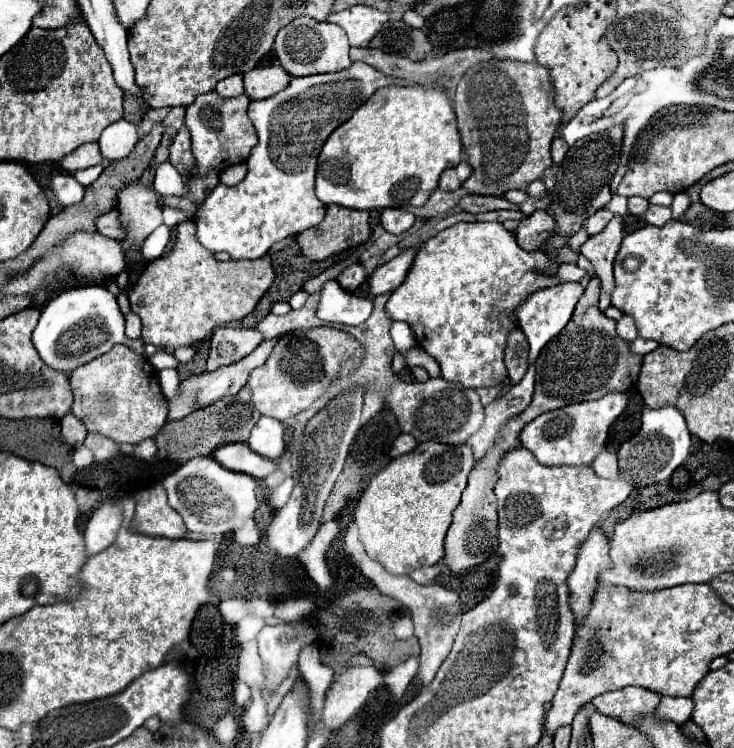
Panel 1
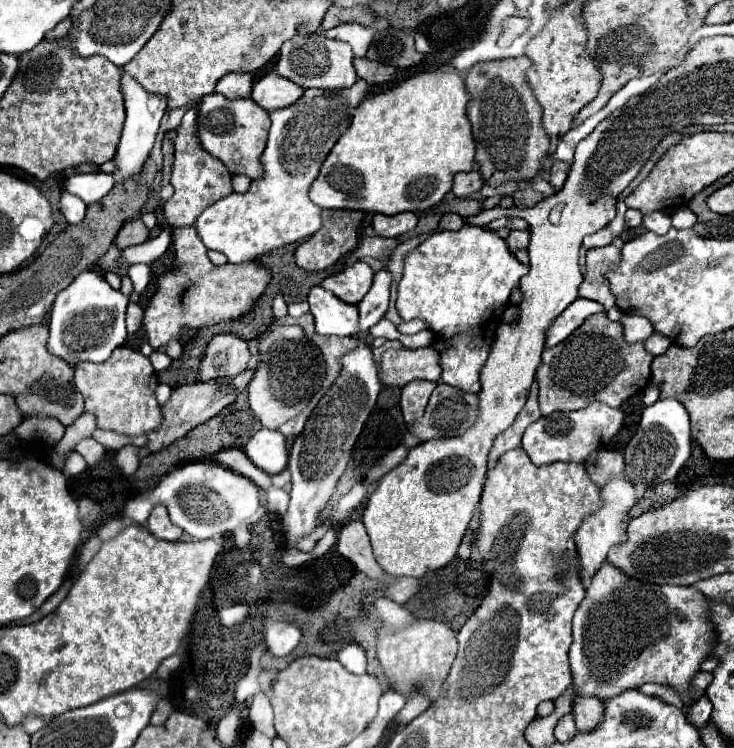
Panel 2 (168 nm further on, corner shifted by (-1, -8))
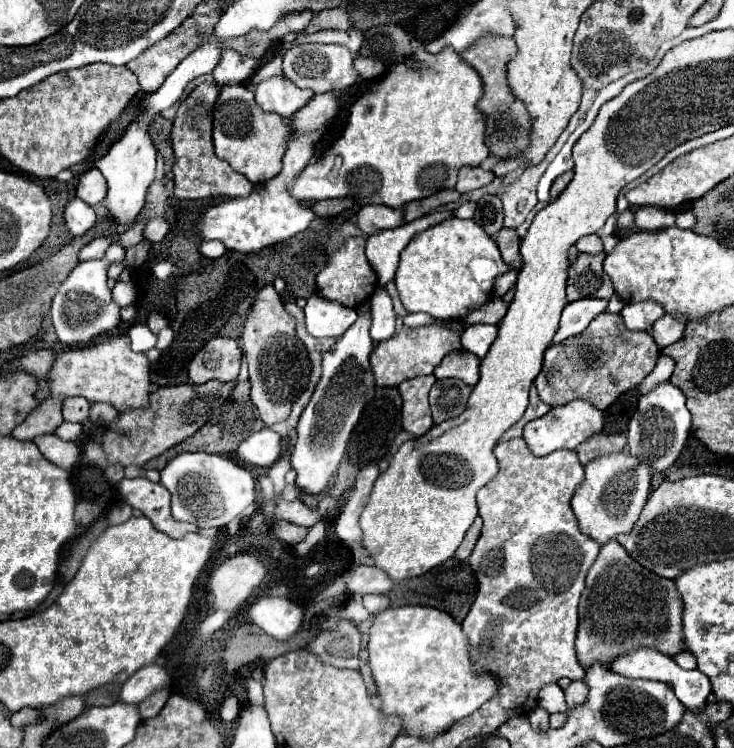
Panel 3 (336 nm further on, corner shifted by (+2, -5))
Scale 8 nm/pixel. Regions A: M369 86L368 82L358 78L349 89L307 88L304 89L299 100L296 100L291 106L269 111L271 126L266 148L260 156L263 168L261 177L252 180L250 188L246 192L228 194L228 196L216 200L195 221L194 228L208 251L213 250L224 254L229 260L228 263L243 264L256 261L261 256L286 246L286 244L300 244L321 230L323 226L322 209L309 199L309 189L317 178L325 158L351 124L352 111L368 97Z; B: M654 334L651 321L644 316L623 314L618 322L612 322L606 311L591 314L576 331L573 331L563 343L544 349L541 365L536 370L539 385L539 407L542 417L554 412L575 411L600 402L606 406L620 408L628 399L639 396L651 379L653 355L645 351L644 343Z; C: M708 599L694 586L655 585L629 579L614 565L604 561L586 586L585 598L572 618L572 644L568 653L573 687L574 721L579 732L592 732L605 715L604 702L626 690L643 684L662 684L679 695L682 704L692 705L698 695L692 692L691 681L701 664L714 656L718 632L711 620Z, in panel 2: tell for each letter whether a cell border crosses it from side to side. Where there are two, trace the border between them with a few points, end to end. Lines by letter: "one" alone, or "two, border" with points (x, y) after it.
A: one
B: two, border (620, 321), (623, 338), (627, 342), (634, 343), (640, 341), (643, 343)
C: two, border (574, 700), (579, 696), (594, 696), (603, 703)

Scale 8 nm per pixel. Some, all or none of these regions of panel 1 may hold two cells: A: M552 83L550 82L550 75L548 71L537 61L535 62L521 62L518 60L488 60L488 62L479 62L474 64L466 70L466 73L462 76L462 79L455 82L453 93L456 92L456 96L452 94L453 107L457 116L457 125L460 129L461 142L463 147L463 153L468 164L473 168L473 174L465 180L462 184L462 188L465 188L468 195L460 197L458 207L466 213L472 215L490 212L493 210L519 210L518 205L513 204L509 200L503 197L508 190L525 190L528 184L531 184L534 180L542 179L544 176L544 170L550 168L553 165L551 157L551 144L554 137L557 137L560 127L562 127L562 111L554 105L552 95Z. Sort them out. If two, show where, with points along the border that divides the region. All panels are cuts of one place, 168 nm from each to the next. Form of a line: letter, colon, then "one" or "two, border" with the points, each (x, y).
A: two, border (468, 193), (485, 195), (502, 196)

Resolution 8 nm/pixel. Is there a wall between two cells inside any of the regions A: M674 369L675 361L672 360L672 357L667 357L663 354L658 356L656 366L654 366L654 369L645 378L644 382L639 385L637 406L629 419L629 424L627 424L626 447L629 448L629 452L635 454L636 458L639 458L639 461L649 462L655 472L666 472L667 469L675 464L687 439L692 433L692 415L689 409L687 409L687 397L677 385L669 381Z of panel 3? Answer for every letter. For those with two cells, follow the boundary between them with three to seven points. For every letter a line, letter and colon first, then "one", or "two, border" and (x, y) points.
A: two, border (668, 381), (662, 380), (650, 390), (638, 393)

